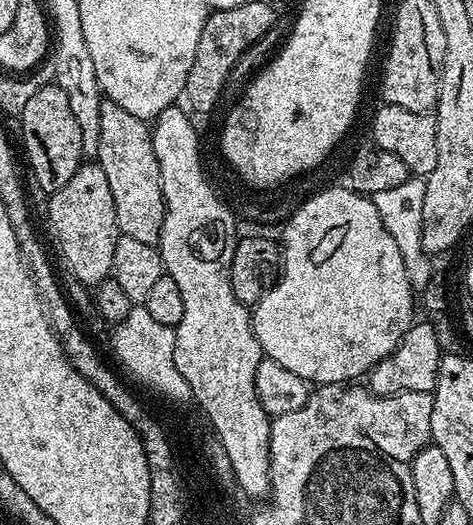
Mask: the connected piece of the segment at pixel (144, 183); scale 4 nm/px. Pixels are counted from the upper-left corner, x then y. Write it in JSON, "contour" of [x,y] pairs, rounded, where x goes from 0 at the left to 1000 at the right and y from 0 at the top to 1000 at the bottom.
{"contour":[[[226,187],[214,189],[211,200],[216,255],[199,297],[216,324],[224,324],[224,341],[233,345],[249,430],[260,448],[292,453],[292,461],[330,465],[347,421],[347,371],[338,352],[334,301],[326,301],[321,244]]]}

